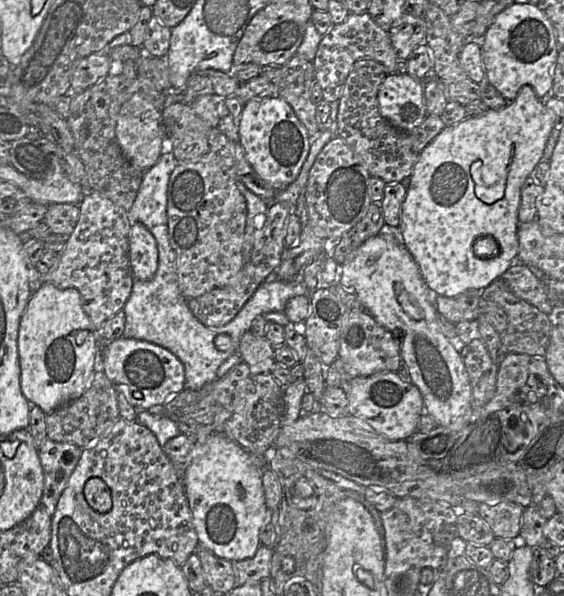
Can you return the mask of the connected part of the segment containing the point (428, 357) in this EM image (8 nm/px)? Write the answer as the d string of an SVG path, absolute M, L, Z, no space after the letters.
M384 225L378 235L367 239L341 264L339 283L346 290L352 291L363 309L399 340L401 358L408 368L412 383L422 394L424 411L441 426L461 427L464 425L470 418L472 408L472 388L469 376L461 353L454 348L439 326L436 307L429 300L429 287L413 256L406 248L399 228Z

